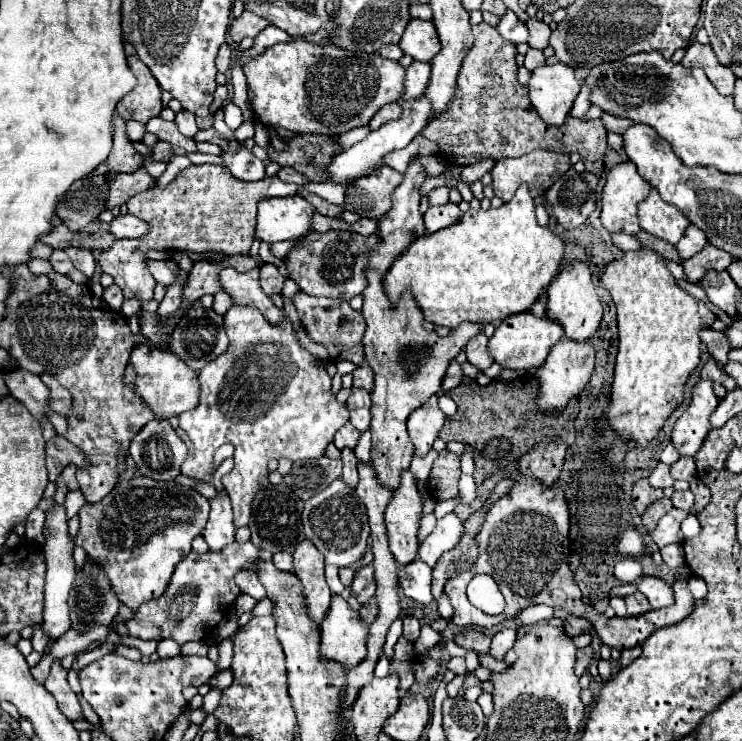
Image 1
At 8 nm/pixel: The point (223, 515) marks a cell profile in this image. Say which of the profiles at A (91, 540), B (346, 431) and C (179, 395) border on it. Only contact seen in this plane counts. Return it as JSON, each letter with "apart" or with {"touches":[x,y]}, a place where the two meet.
{"A":{"touches":[208,516]},"B":"apart","C":"apart"}

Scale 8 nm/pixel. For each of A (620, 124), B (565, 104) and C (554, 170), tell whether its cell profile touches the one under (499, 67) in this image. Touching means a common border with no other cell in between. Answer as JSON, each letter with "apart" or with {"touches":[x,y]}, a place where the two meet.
{"A":{"touches":[604,124]},"B":{"touches":[539,114]},"C":{"touches":[532,151]}}

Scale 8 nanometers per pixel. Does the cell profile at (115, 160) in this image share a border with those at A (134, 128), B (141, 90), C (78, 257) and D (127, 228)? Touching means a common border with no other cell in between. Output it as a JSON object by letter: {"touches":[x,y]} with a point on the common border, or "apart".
{"A":{"touches":[127,133]},"B":{"touches":[121,115]},"C":"apart","D":"apart"}

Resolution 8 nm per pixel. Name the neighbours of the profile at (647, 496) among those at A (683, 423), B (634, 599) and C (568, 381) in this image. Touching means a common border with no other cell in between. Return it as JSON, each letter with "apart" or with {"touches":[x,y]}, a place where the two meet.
{"A":"apart","B":"apart","C":"apart"}

